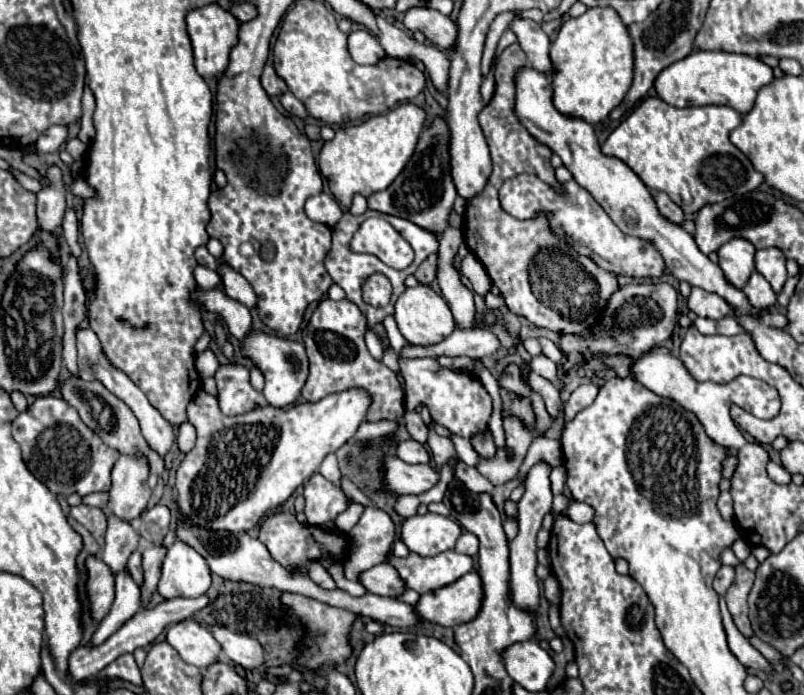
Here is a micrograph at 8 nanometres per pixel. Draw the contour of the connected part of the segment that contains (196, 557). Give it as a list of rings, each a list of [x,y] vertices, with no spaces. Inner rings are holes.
[[[174,541],[164,557],[158,593],[164,599],[200,597],[210,587],[206,559],[182,541]]]

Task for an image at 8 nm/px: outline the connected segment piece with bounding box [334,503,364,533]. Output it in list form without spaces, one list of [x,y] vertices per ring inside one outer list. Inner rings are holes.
[[[350,503],[348,509],[334,519],[336,527],[338,527],[342,533],[348,533],[348,531],[356,525],[356,521],[360,519],[360,513],[362,513],[362,511],[364,511],[364,505],[360,505],[360,503]]]

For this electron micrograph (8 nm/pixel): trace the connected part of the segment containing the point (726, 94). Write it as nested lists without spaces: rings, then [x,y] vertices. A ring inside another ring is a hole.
[[[694,51],[692,55],[668,65],[654,81],[656,95],[672,107],[690,105],[728,105],[746,115],[756,99],[756,93],[774,79],[774,73],[762,61],[720,51]]]

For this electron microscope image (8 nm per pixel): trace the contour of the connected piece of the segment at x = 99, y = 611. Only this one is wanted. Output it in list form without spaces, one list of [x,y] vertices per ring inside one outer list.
[[[86,559],[86,595],[90,601],[90,617],[100,623],[102,617],[110,611],[114,601],[114,575],[112,571],[98,559]]]

